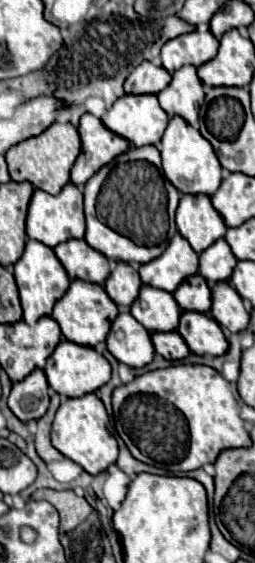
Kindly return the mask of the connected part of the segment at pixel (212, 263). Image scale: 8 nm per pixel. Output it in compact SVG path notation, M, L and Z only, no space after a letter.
M220 238L214 244L210 244L206 250L200 252L198 274L204 276L208 284L216 284L216 282L228 280L232 276L236 262L238 260L232 254L228 242L224 238Z

